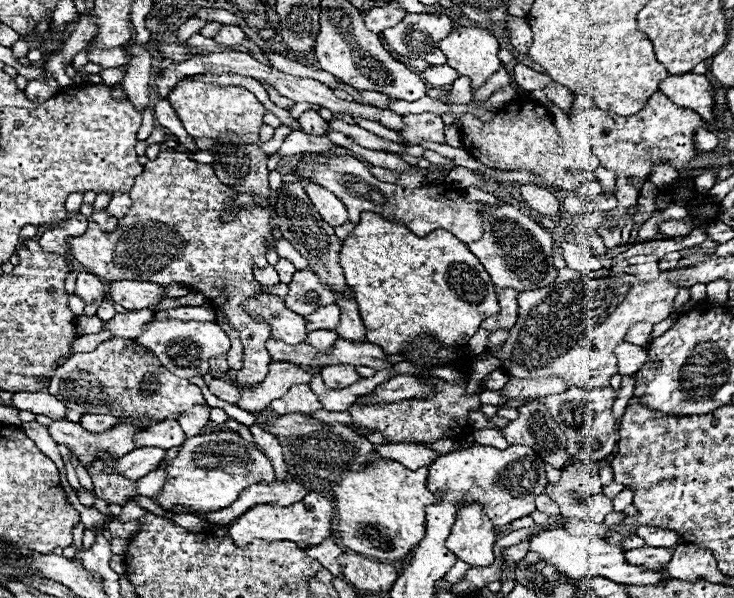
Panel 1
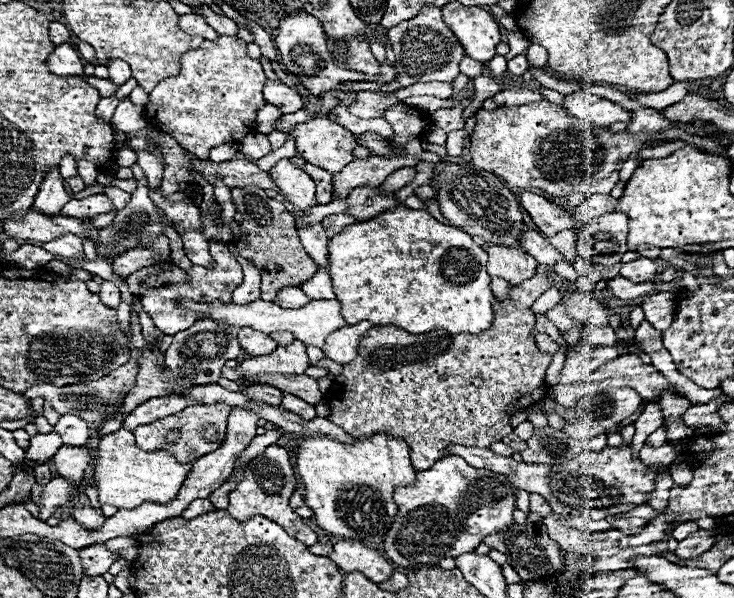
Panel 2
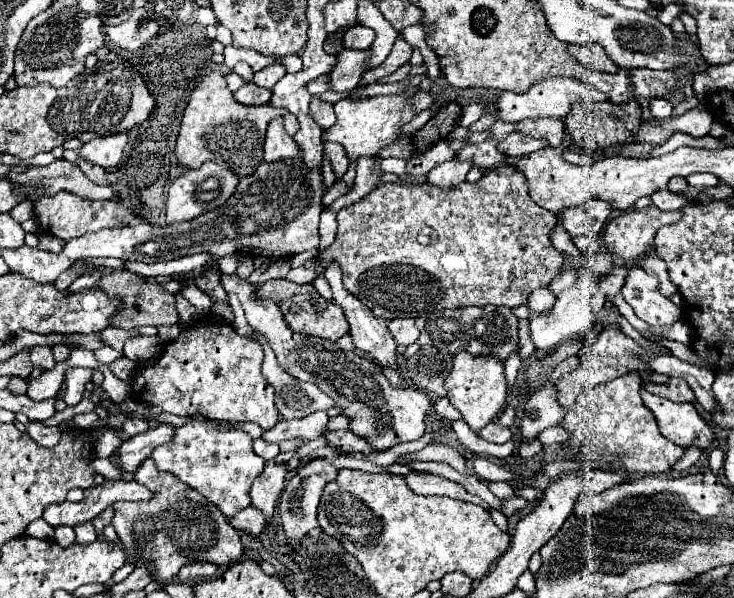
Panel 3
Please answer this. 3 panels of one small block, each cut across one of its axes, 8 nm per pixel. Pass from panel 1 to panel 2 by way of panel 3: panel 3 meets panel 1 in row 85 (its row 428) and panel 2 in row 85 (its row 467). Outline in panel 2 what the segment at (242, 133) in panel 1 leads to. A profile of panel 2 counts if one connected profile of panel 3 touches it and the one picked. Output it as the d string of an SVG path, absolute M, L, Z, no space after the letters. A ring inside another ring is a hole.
M220 36L214 42L204 40L198 50L182 56L182 72L162 80L152 92L146 106L150 126L176 138L176 142L206 160L210 148L240 142L254 128L256 112L266 104L262 88L266 76L262 64L248 58L244 40Z

